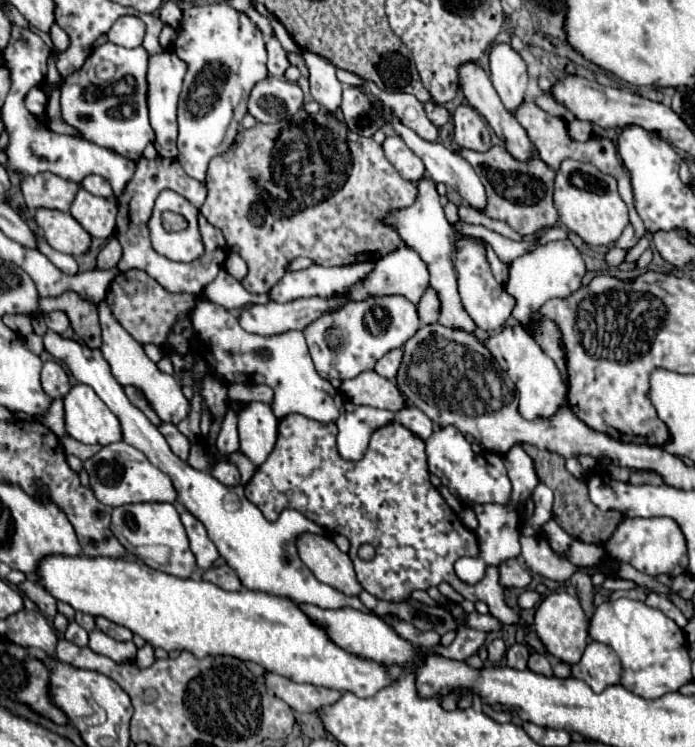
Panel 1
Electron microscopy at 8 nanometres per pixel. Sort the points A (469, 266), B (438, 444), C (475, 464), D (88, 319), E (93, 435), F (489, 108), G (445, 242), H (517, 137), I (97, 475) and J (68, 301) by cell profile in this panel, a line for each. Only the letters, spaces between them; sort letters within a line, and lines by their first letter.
A
B C
D J
E
F H
G
I

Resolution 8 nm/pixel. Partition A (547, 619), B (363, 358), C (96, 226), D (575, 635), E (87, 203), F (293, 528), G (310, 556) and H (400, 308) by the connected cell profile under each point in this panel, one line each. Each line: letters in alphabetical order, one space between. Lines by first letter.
A D
B H
C E
F
G

